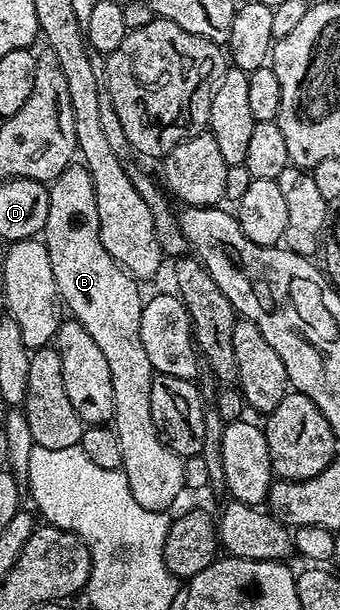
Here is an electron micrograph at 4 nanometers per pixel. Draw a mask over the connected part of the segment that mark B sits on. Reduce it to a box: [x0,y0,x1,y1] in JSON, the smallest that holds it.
[42,165,185,512]

